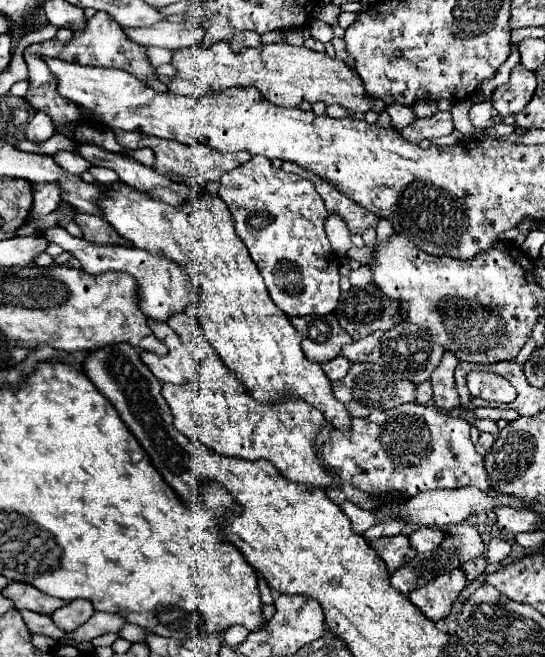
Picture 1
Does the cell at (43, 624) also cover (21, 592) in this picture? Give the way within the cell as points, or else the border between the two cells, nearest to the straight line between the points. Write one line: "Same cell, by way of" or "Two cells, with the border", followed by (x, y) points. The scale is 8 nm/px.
Two cells, with the border (19, 610), (28, 609), (28, 611), (33, 611), (36, 613), (52, 616)

